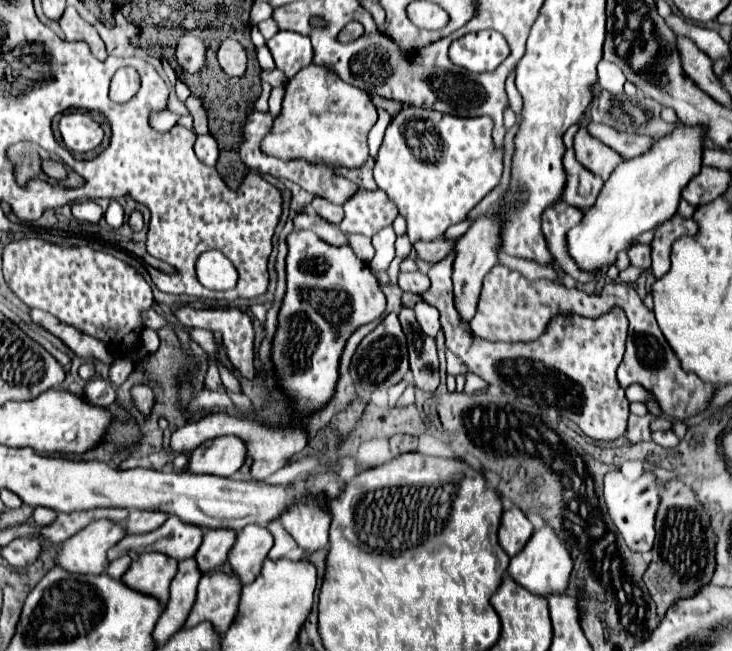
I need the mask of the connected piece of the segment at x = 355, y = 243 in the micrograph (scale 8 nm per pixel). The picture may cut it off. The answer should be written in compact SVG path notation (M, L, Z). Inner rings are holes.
M351 234L348 244L362 261L369 263L373 259L374 251L370 238L360 234Z

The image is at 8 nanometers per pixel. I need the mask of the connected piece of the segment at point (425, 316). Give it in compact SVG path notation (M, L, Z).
M420 300L420 302L416 302L414 312L416 312L416 320L418 320L420 328L422 328L422 330L424 330L428 336L436 338L436 334L438 334L438 330L440 330L438 310L436 310L434 306L426 304L424 300Z

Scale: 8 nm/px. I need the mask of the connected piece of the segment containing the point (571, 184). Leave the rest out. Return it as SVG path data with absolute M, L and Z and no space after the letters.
M572 126L572 128L568 128L568 134L566 134L566 140L568 140L566 142L568 148L566 148L566 154L564 154L566 186L564 186L564 192L562 192L562 200L566 204L570 204L570 206L576 206L576 208L586 210L586 208L590 208L596 202L596 198L598 198L604 182L598 176L594 176L592 172L588 172L576 160L574 148L570 144L570 140L576 134L576 130L578 130L578 126Z

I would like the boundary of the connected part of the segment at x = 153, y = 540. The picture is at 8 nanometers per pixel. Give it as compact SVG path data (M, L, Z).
M170 516L166 524L162 524L158 530L140 534L140 536L126 536L122 542L118 542L114 548L108 550L108 562L114 558L124 556L124 552L162 552L166 556L172 556L174 560L184 560L196 554L196 548L202 544L204 530L194 524L184 524L178 516Z

